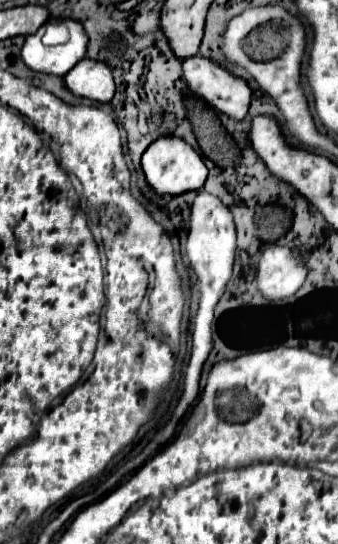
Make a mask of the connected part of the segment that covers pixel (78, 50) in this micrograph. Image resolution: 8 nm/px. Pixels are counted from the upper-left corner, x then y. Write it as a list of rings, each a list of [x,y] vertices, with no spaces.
[[[66,18],[64,24],[70,30],[70,40],[66,44],[44,46],[40,42],[42,30],[38,30],[32,36],[26,36],[26,42],[24,42],[20,54],[28,68],[32,68],[36,72],[64,76],[66,72],[70,72],[76,66],[78,60],[82,60],[86,56],[88,34],[86,34],[84,26],[72,18]]]

